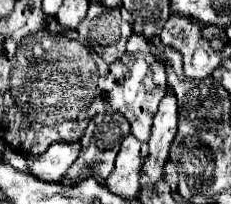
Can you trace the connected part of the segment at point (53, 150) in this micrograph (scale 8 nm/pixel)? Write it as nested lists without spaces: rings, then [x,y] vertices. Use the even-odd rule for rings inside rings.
[[[53,143],[45,153],[41,155],[25,155],[29,173],[35,175],[41,181],[61,181],[65,171],[71,167],[71,163],[77,159],[81,151],[79,143]]]

